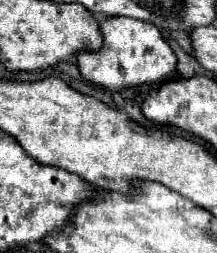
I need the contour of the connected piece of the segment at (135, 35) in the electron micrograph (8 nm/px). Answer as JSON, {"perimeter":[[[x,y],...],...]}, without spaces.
{"perimeter":[[[108,17],[100,23],[100,33],[104,41],[98,51],[76,53],[76,63],[84,79],[104,85],[110,91],[120,91],[130,85],[158,85],[176,71],[176,55],[152,23],[132,17]]]}

